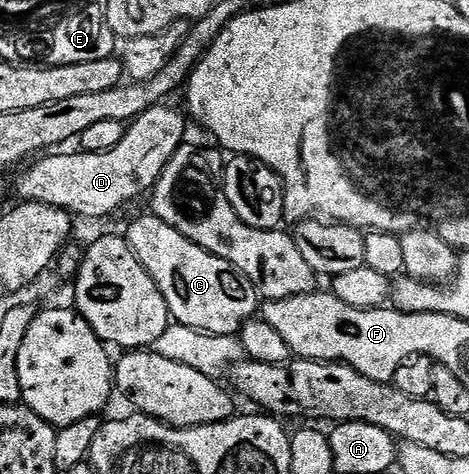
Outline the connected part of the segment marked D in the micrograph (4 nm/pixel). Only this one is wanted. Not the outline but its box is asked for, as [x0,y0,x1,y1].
[19,103,189,218]

